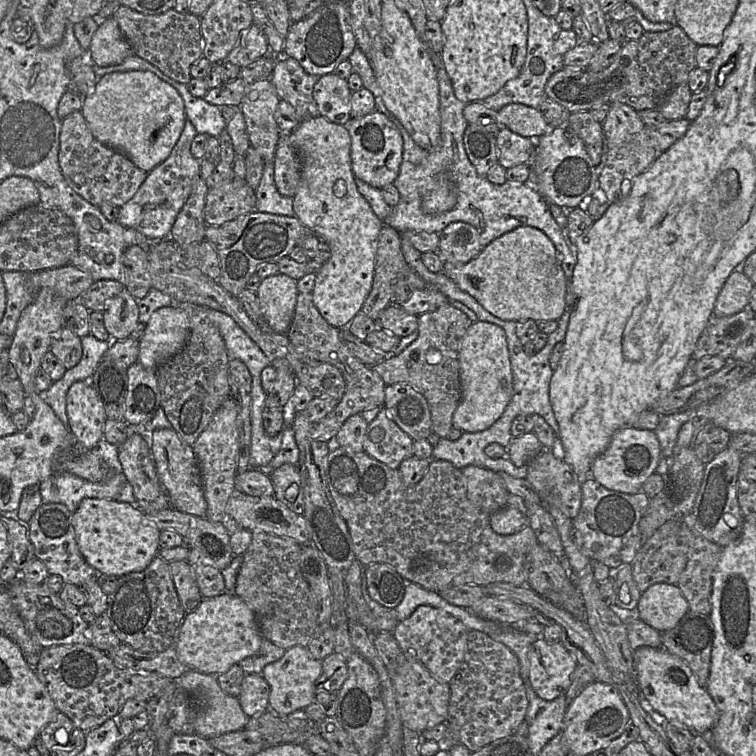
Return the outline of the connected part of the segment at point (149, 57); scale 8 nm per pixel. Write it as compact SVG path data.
M120 5L113 13L112 18L118 23L119 29L134 54L162 71L173 80L187 84L191 80L191 66L203 56L203 37L201 33L201 17L192 13L179 13L170 9L158 15L146 15L124 5Z

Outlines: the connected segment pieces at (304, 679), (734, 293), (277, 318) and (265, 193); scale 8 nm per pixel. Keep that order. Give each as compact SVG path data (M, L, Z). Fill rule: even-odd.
M306 647L288 648L281 659L266 665L261 673L270 686L269 709L279 717L303 710L315 700L315 681L322 672L322 661L312 657Z
M734 270L726 279L715 302L713 314L731 316L748 308L750 293L754 284L740 270Z
M277 273L261 280L256 293L263 318L271 332L286 334L293 319L297 281Z
M266 162L264 172L256 189L257 212L270 213L286 217L294 217L293 198L279 193L274 181L274 163Z

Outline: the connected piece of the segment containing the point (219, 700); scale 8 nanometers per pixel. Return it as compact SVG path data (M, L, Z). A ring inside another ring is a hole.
M188 670L174 680L174 683L189 693L196 702L193 718L193 733L209 739L229 732L243 730L248 723L248 717L242 710L237 697L225 693L213 675L203 674L196 670Z

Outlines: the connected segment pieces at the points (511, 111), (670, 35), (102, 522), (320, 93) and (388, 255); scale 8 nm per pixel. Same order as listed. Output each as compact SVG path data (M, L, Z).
M511 103L502 107L497 111L497 120L512 132L536 140L551 128L538 109L522 103Z
M677 24L665 32L644 31L638 39L626 40L616 59L600 72L564 66L548 79L545 93L570 113L590 111L614 102L624 103L637 112L658 109L675 87L688 83L690 73L697 67L697 47Z
M84 498L72 513L72 525L79 551L98 574L120 577L140 572L157 555L160 530L136 506L106 498Z
M333 73L320 76L313 88L319 116L336 124L347 124L351 120L351 94L347 80Z
M383 225L377 240L372 288L361 311L377 321L379 314L393 303L398 279L409 270L412 269L404 259L400 233Z

